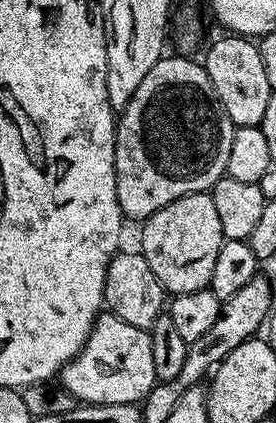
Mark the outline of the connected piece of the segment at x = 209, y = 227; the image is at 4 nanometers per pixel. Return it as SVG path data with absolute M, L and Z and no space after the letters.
M209 192L189 193L160 207L160 211L146 218L141 229L140 252L167 294L191 293L209 286L212 267L224 240L216 203L212 203Z

